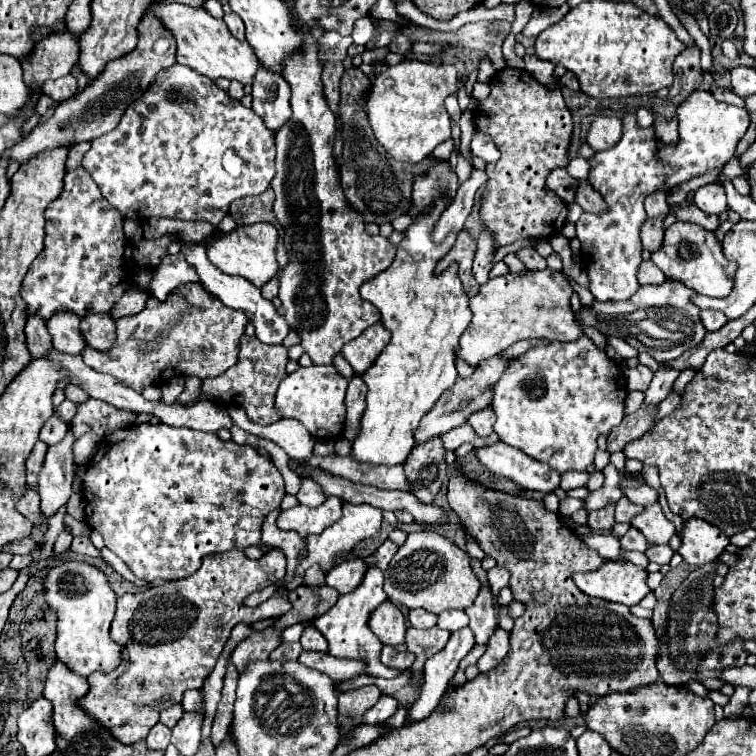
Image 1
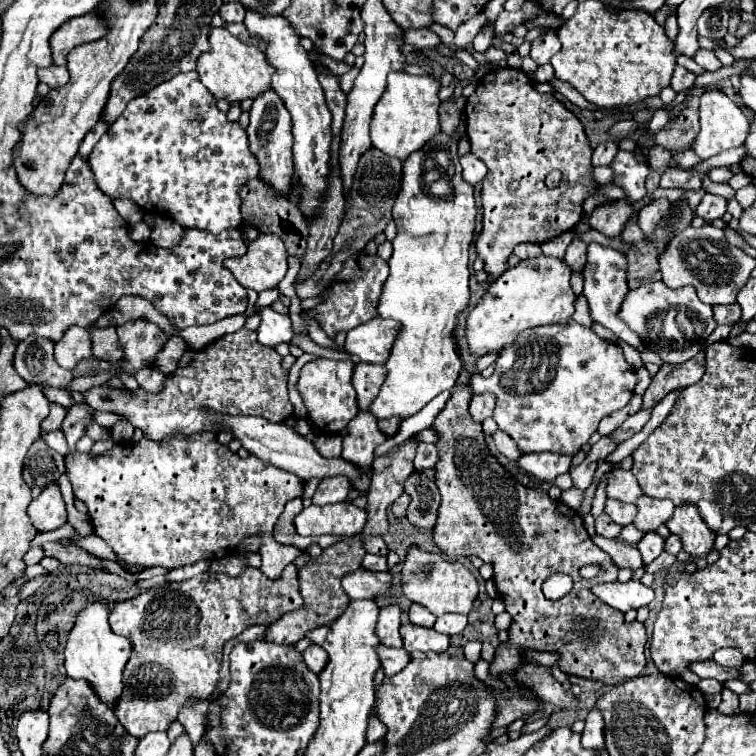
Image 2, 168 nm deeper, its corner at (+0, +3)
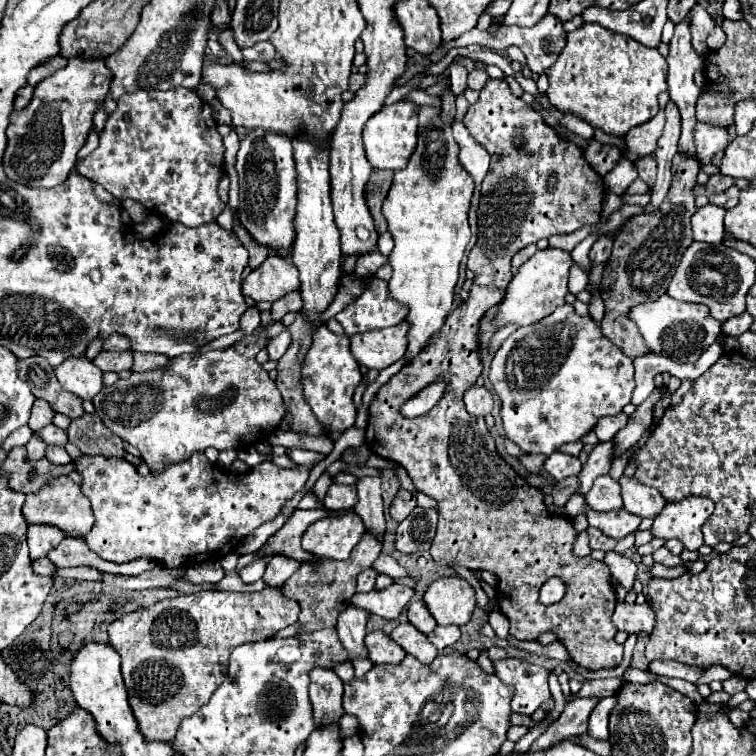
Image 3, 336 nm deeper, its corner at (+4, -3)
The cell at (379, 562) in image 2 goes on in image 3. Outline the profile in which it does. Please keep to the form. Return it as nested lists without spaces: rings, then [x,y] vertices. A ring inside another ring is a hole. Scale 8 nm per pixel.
[[[367,568],[357,576],[357,590],[359,592],[369,592],[375,586],[375,578],[377,578],[377,570]]]

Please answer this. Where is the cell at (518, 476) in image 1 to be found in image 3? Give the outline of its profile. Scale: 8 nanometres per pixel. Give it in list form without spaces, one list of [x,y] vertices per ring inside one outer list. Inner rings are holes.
[[[553,452],[553,456],[549,456],[543,464],[543,468],[559,482],[563,478],[575,476],[581,472],[581,462],[575,456],[563,454],[563,452]]]

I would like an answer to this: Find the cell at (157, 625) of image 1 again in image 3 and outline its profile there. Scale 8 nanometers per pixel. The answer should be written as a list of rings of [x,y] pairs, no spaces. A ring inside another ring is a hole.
[[[263,588],[261,592],[201,590],[195,594],[165,598],[153,606],[139,608],[113,620],[107,628],[109,642],[123,658],[121,672],[129,692],[129,704],[145,742],[173,742],[181,720],[193,716],[205,706],[211,694],[221,686],[231,650],[245,642],[271,638],[275,632],[295,624],[297,614],[299,602],[285,598],[281,588]]]

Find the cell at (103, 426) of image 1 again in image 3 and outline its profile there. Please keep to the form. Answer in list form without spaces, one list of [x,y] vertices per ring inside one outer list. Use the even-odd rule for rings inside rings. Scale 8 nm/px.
[[[49,424],[45,426],[41,432],[41,438],[47,442],[47,444],[55,444],[55,446],[65,446],[69,440],[67,440],[67,432],[57,428],[55,424]]]

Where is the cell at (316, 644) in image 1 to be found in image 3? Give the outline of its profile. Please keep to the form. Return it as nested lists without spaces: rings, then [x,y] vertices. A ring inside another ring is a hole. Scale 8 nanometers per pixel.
[[[313,668],[311,670],[311,684],[309,684],[309,698],[313,704],[315,724],[329,724],[329,720],[337,720],[343,716],[341,696],[343,696],[343,682],[341,678],[329,668]]]

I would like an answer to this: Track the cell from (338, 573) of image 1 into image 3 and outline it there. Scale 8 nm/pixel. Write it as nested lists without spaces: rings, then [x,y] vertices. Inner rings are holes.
[[[391,584],[383,590],[355,592],[351,596],[351,604],[369,614],[377,614],[385,620],[395,620],[411,596],[413,596],[413,588],[407,588],[401,584]]]

